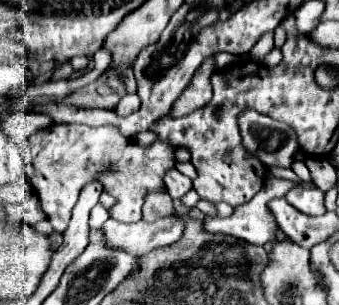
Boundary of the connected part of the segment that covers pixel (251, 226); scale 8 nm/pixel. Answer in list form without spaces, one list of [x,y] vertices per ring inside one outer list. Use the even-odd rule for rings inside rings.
[[[268,177],[264,183],[264,189],[260,189],[256,197],[252,197],[250,201],[234,207],[234,213],[230,217],[206,219],[204,225],[210,233],[226,233],[236,239],[250,241],[254,245],[272,243],[278,239],[280,229],[274,217],[270,217],[267,202],[271,198],[282,197],[288,191],[288,187],[294,187],[294,185],[296,183],[292,181]]]

